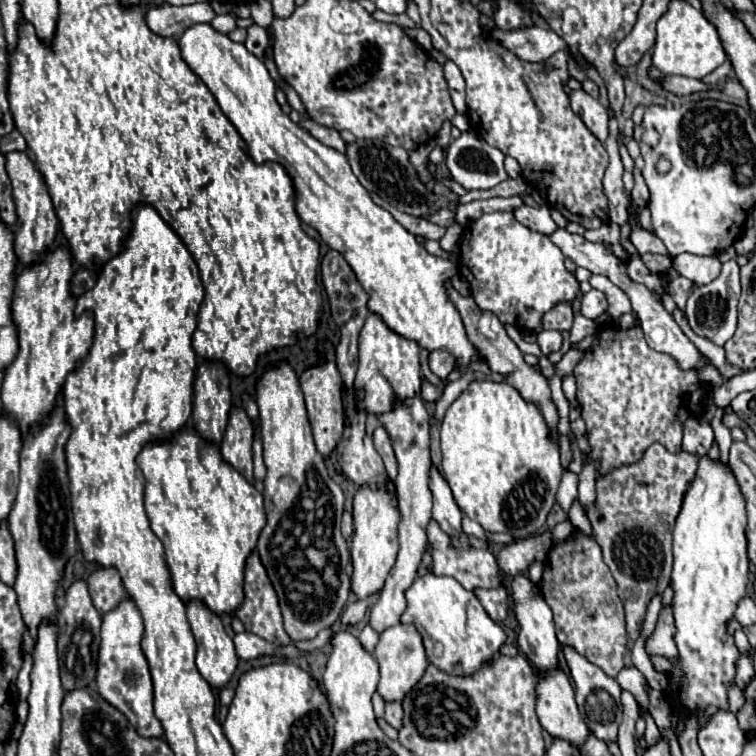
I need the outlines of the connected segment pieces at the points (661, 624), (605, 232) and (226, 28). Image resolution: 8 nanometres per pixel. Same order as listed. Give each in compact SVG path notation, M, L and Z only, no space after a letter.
M662 609L658 617L658 625L654 635L646 643L646 651L650 655L662 655L662 657L676 657L678 649L672 639L674 635L674 619L672 619L672 609Z
M606 223L600 229L590 229L584 237L592 243L618 243L620 241L620 227L616 223Z
M231 13L216 15L216 17L212 20L212 26L218 32L227 35L237 27L236 17Z

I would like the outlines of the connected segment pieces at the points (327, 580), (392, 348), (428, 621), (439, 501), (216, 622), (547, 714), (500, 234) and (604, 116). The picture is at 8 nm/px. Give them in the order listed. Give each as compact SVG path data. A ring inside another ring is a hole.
M282 363L278 369L266 371L256 389L268 469L264 477L266 527L260 533L256 553L278 595L286 633L292 641L306 641L340 619L350 595L350 577L346 573L350 551L340 533L344 493L328 477L326 465L314 447L304 397L292 367Z
M370 315L360 333L358 341L358 373L354 387L362 391L362 399L358 399L358 409L372 415L382 415L392 411L400 399L412 399L420 395L420 347L416 341L404 339L384 325L378 315Z
M432 573L416 577L406 591L408 607L402 615L404 625L414 625L420 633L428 661L444 673L472 675L482 665L490 665L506 641L506 631L484 613L478 597L466 591L454 577L436 577Z
M434 463L430 465L430 491L432 491L432 497L434 497L432 517L440 523L440 527L448 535L458 537L462 533L462 527L460 527L462 513L460 513L458 505L454 503L448 481L444 479L444 475L440 473L440 469Z
M200 601L188 603L186 617L188 617L190 625L192 625L192 633L194 633L196 645L198 645L196 667L198 667L198 671L200 671L200 675L210 683L210 687L214 687L214 689L224 687L224 685L232 679L232 675L234 675L234 671L236 671L236 667L238 667L238 655L236 655L236 651L234 651L232 639L230 639L228 633L224 631L220 617L214 615L214 613L212 613L208 607L204 607Z
M560 669L554 671L554 673L540 673L540 683L538 683L538 701L536 701L536 715L540 719L540 725L550 733L552 739L562 739L562 741L568 741L570 745L576 745L576 749L580 745L584 745L584 741L588 741L588 727L584 723L584 719L580 717L580 711L576 707L576 701L574 701L574 689L568 681L568 677L564 675L564 671Z
M506 211L484 213L464 231L460 241L458 271L470 283L470 293L480 309L494 313L504 325L512 325L522 333L538 333L542 329L542 317L548 313L548 309L556 307L558 303L572 303L580 295L576 277L564 267L562 251L548 237L518 223L514 215Z
M572 91L570 93L570 105L578 115L582 117L584 125L602 141L606 143L610 131L608 131L608 111L588 93L584 91Z

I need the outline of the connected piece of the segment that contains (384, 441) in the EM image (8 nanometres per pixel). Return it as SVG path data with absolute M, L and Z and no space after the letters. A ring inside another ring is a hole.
M380 425L380 427L374 431L372 439L374 439L374 447L376 447L378 455L384 459L388 477L394 481L394 479L396 479L396 473L398 473L398 463L396 463L396 455L394 455L394 449L392 449L392 443L390 443L390 437L388 437L386 429Z

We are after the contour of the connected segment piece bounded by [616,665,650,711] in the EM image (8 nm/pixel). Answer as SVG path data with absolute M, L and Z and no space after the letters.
M628 665L628 667L624 667L624 669L618 673L616 681L618 681L618 685L620 685L622 689L634 693L638 705L640 705L644 711L648 711L648 705L650 705L650 703L648 703L648 689L650 689L650 687L648 687L648 681L646 681L644 673L640 673L634 665Z

